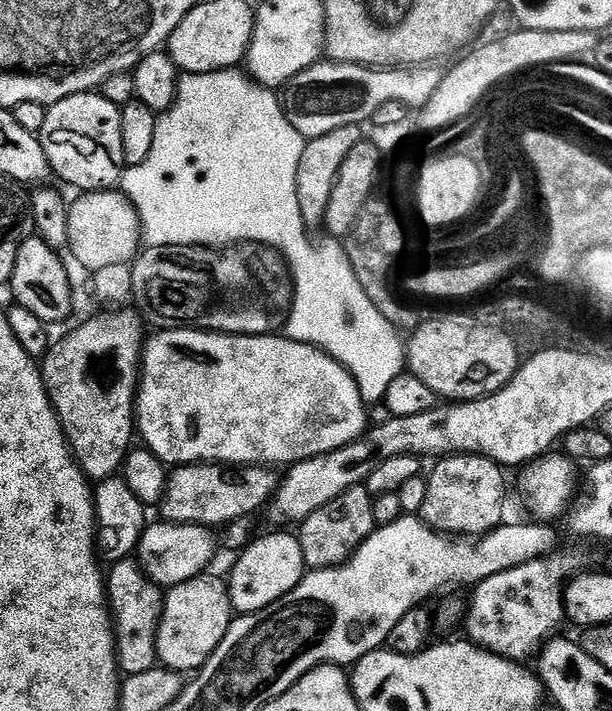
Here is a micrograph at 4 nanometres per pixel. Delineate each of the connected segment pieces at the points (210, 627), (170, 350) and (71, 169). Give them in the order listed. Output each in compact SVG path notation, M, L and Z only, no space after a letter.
M212 575L195 576L193 580L167 589L160 633L156 639L156 655L159 663L173 672L192 674L203 668L232 625L234 609L228 585L219 575Z
M170 328L157 331L156 337L149 339L142 349L142 375L138 381L138 395L134 405L134 424L148 451L168 466L219 462L229 466L291 466L301 460L309 460L322 454L330 454L342 446L360 439L370 427L369 410L363 400L356 380L327 351L315 344L304 344L290 340L284 334L266 336L230 336L216 332L193 331L190 328Z
M99 91L57 99L47 109L39 138L51 175L56 175L62 183L80 188L76 190L81 193L112 190L121 183L126 165L122 154L120 108Z

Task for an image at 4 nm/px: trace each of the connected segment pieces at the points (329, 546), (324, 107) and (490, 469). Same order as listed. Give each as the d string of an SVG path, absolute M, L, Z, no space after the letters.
M359 484L338 494L338 498L326 502L326 506L314 510L310 518L303 520L299 525L298 539L302 546L305 569L336 568L352 559L352 555L364 545L368 535L378 527L372 509L373 499L367 487Z
M325 59L290 78L279 93L280 102L284 105L290 126L294 126L294 130L309 141L342 126L360 126L363 120L371 121L374 110L386 102L402 102L409 110L423 108L426 102L430 102L434 90L438 90L442 79L441 69L436 68L439 67L432 64L373 68L366 64Z
M457 454L445 456L432 473L427 473L426 502L422 519L424 523L441 534L451 534L456 538L479 538L485 532L499 528L504 516L504 472L505 469L485 456Z

